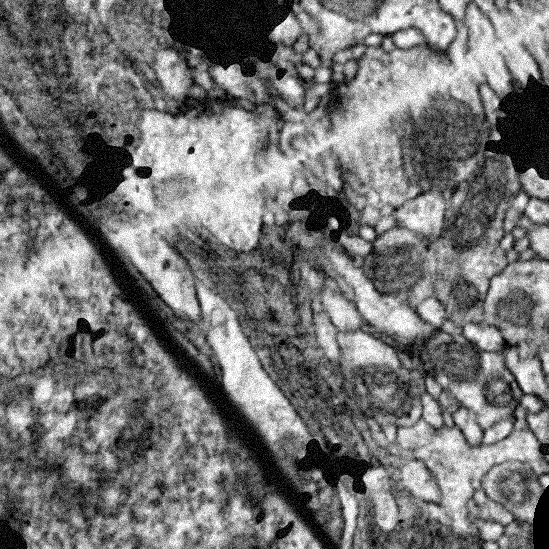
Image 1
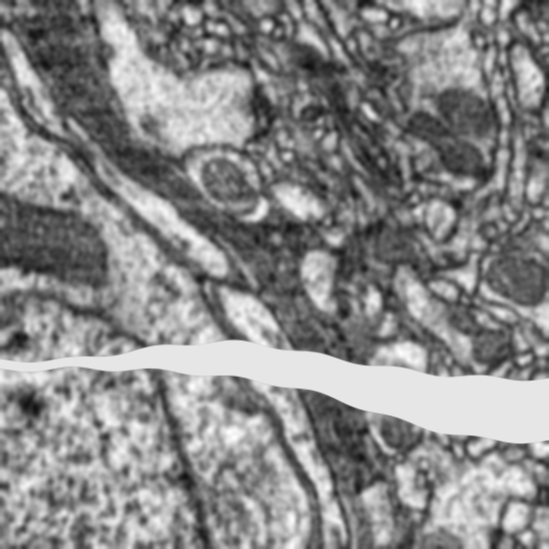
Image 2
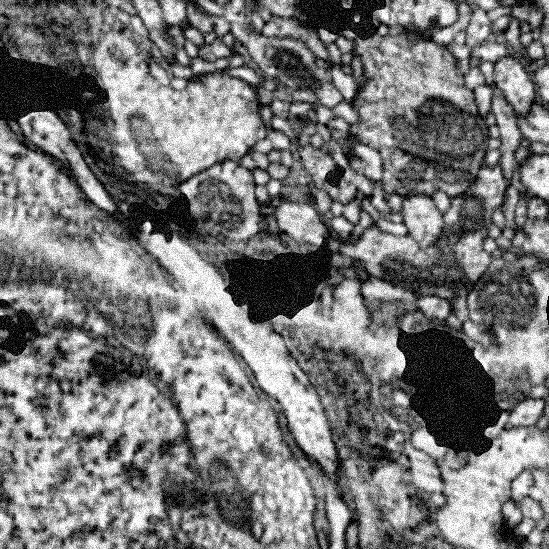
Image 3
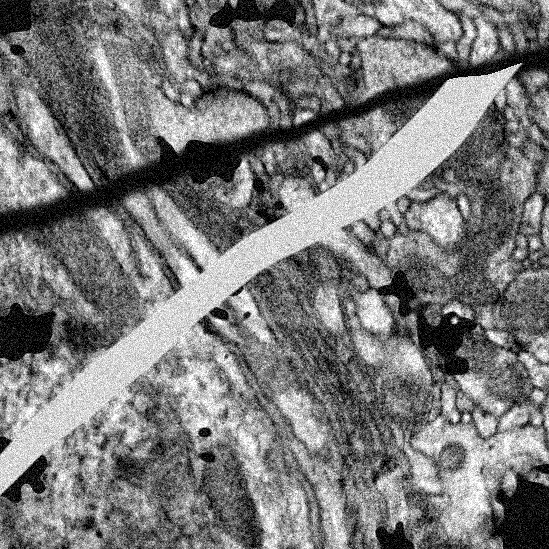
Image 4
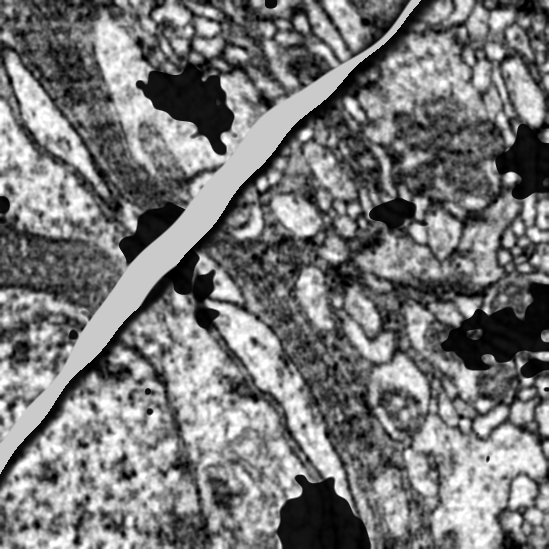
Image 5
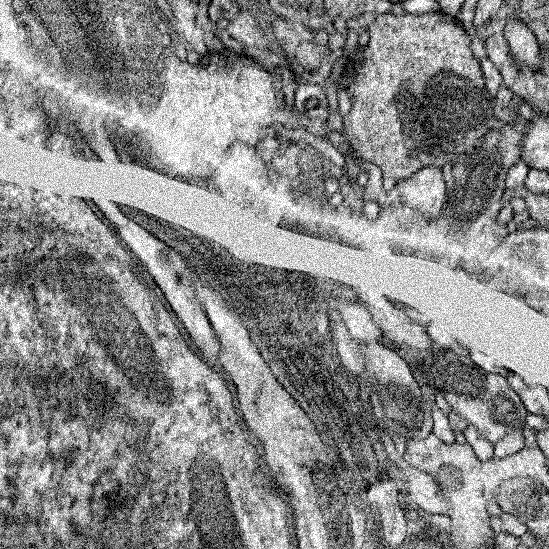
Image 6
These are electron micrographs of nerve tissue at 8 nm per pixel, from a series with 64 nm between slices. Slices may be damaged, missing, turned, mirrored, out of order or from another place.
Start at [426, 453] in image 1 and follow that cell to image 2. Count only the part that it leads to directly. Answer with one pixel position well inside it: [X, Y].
[463, 515]

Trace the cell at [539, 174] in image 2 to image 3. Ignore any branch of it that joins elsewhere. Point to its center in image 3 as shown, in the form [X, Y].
[521, 213]

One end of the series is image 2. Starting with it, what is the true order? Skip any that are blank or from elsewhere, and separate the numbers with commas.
2, 5, 3, 4, 6, 1

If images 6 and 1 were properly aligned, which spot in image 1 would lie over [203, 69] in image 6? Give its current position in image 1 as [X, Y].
[181, 115]

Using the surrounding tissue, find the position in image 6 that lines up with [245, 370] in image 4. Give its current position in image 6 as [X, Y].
[233, 394]

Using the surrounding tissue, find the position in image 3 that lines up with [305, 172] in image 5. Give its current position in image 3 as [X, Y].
[304, 179]

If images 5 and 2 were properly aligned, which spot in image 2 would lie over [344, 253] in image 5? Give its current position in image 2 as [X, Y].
[350, 239]

